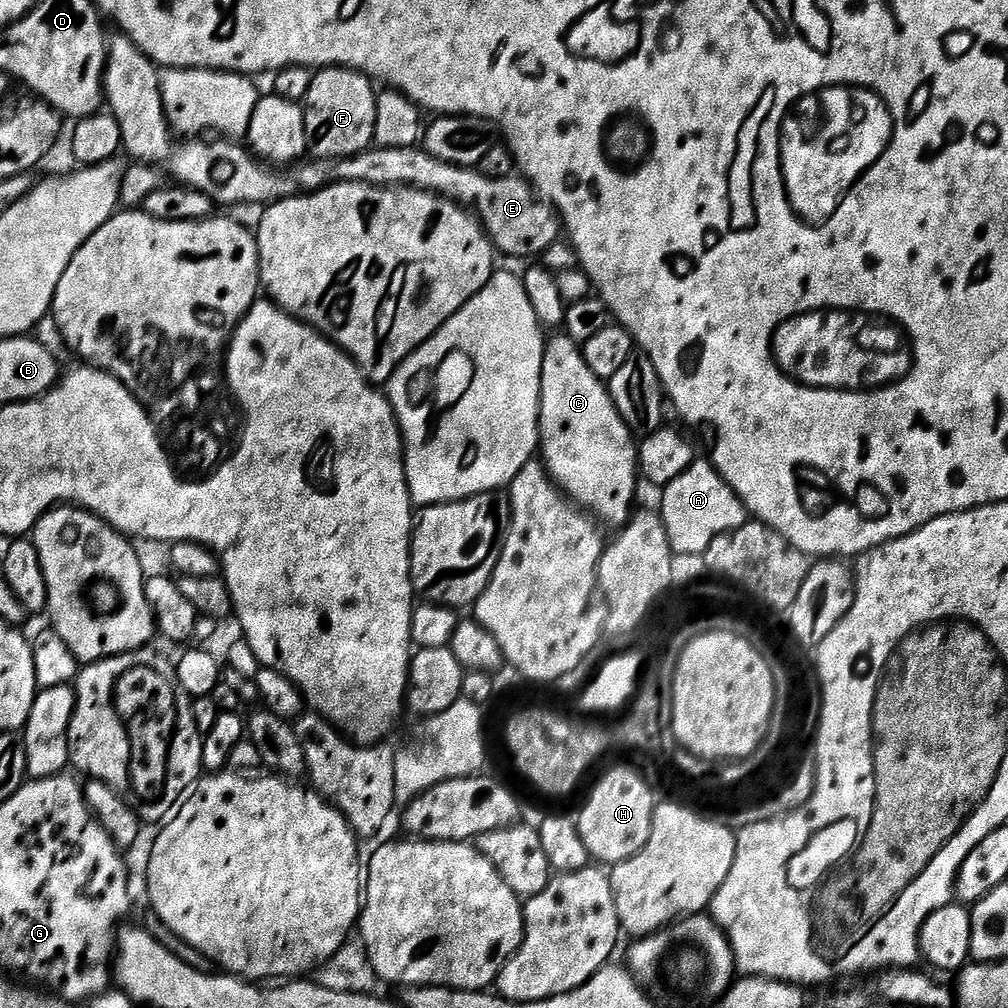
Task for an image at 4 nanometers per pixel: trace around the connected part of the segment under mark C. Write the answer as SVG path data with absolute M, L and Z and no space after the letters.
M556 334L556 336L547 341L544 345L544 357L542 358L542 390L540 391L540 446L539 455L542 457L542 463L548 470L549 476L552 477L557 488L565 493L569 500L575 502L579 507L587 510L597 521L603 522L605 525L616 524L615 526L623 526L632 519L634 515L634 507L632 503L636 500L636 483L641 483L642 473L640 471L640 454L638 451L638 440L634 435L628 423L622 418L622 414L617 410L616 404L612 400L612 394L608 390L607 383L598 378L598 374L594 374L594 370L590 370L590 366L586 366L586 358L581 345L575 344L567 334Z

